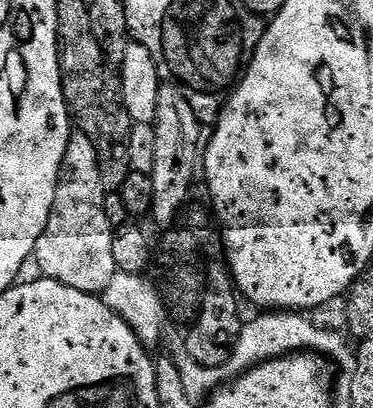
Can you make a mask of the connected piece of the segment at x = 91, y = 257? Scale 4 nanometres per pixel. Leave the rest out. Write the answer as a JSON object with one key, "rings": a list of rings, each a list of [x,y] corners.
{"rings":[[[70,132],[61,174],[57,180],[55,203],[51,207],[47,227],[43,227],[43,235],[39,235],[39,243],[32,255],[32,260],[37,261],[41,268],[42,278],[75,287],[75,291],[104,294],[107,283],[111,283],[118,272],[112,250],[115,228],[107,221],[105,197],[95,146],[91,139],[87,139],[87,135]]]}

